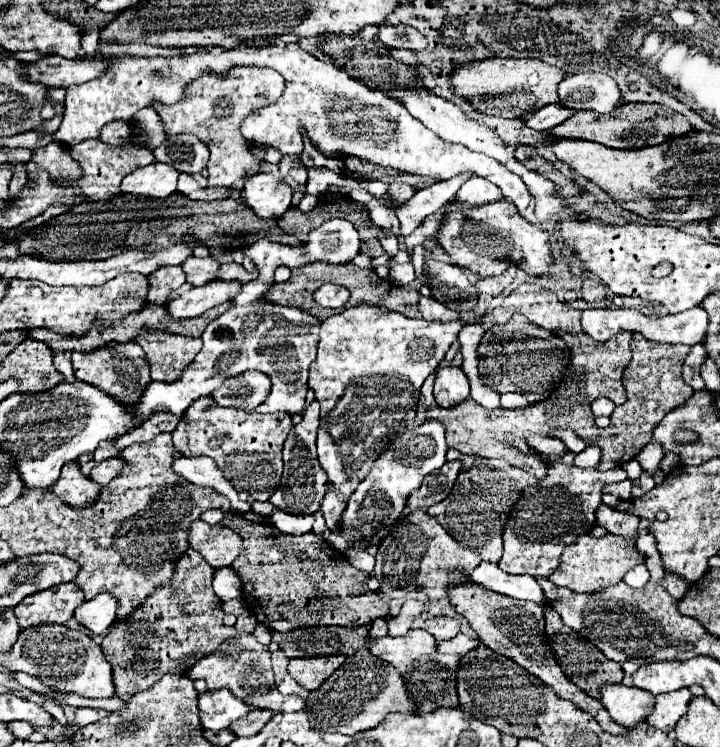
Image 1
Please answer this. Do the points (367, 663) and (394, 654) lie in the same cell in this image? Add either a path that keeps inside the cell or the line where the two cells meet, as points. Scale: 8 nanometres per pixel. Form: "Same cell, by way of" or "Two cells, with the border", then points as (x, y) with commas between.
Two cells, with the border (368, 646), (369, 650), (377, 658), (389, 663), (389, 666), (394, 667), (397, 674), (401, 675), (406, 684), (407, 696), (412, 700), (414, 712)

